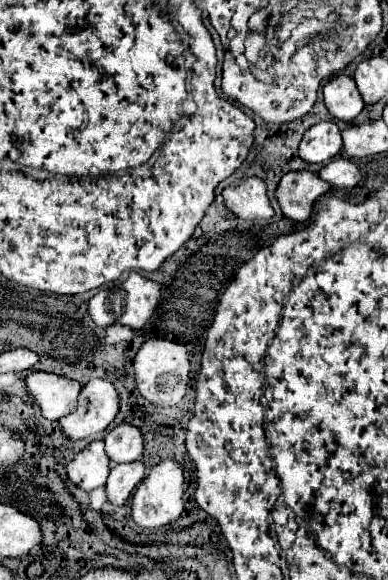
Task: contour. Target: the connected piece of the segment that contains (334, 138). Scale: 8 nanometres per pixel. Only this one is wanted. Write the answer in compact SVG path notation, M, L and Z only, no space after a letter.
M325 121L305 131L299 145L299 157L305 163L325 163L331 161L339 153L339 149L341 149L339 127L333 121Z

